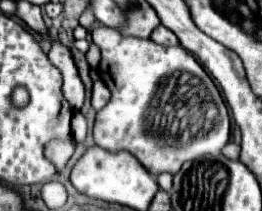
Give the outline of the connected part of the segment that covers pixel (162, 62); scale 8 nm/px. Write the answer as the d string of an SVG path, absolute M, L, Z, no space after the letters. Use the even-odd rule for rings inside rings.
M98 26L92 30L92 42L102 50L102 62L98 66L98 74L112 92L110 102L96 114L94 140L100 148L112 152L120 152L120 150L130 152L152 176L158 176L162 172L176 174L186 160L204 154L212 154L212 156L220 154L220 150L226 146L230 138L228 108L212 78L204 72L204 68L190 52L186 52L182 46L162 46L152 40L126 38L120 36L118 30L106 26ZM156 122L180 122L174 144L170 144L164 138L164 130L160 130Z

